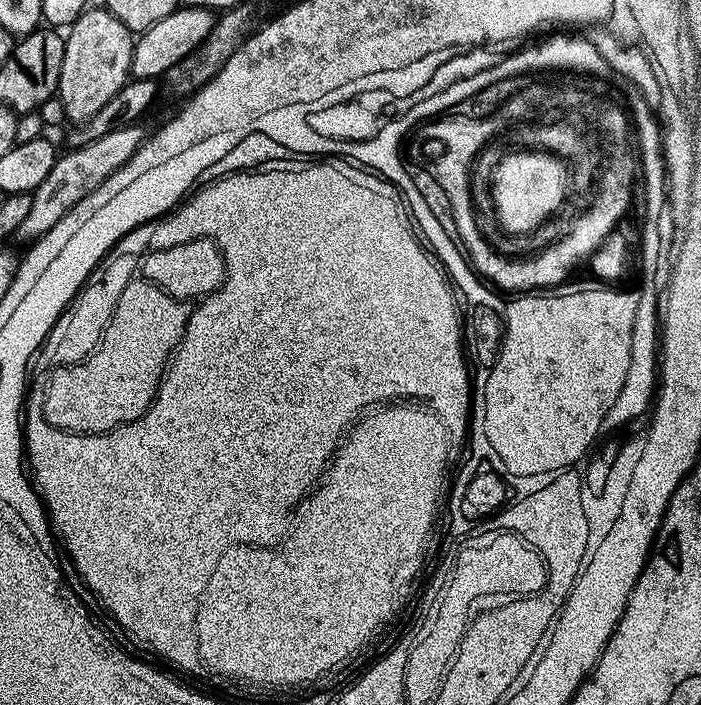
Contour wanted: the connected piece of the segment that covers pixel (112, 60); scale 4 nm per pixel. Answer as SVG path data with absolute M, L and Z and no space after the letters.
M105 8L85 9L67 31L62 58L62 71L59 75L57 95L63 104L65 119L81 124L90 119L114 96L131 77L134 34L124 23L114 18Z

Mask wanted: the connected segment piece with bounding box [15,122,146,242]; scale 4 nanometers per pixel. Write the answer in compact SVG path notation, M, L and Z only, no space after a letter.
M140 122L127 124L124 128L110 130L110 134L102 134L102 138L94 138L94 142L68 148L65 156L64 153L57 155L54 167L50 169L50 174L46 174L42 186L31 192L30 210L26 219L18 226L15 239L35 242L54 230L54 226L58 226L58 222L62 222L62 218L66 218L66 214L70 214L70 210L74 210L74 206L82 202L82 198L98 190L98 186L106 182L106 178L113 176L143 146L146 131L144 132L142 125Z

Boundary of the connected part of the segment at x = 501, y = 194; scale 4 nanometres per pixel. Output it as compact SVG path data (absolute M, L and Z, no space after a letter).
M520 150L518 154L507 153L494 169L491 182L491 195L494 209L501 224L512 232L526 232L541 226L566 196L565 165L549 153Z

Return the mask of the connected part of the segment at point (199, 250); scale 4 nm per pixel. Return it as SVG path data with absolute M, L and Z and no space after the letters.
M200 232L200 236L176 240L176 244L144 244L144 248L136 252L132 272L128 272L128 280L124 280L124 284L148 284L148 288L156 288L160 296L184 300L200 310L204 304L208 304L208 300L224 296L224 288L232 284L232 264L228 264L224 244L220 244L212 232Z

